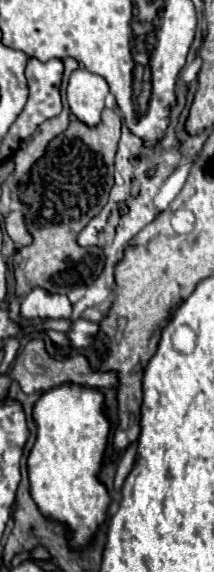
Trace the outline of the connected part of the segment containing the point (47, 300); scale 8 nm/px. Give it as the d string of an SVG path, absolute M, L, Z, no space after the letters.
M32 289L20 303L22 319L68 319L72 303L64 294L52 294L44 289Z

